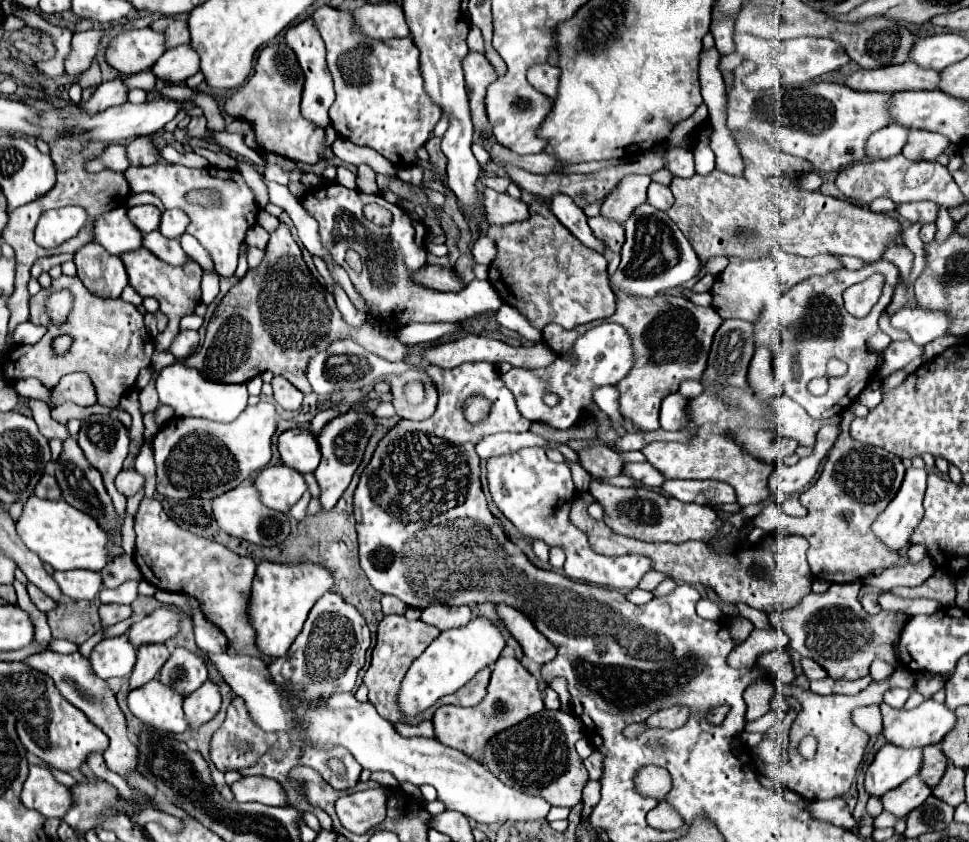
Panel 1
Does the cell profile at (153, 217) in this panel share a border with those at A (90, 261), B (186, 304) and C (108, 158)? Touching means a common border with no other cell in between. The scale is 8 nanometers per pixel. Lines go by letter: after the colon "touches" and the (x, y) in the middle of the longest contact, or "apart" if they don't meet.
A: apart
B: apart
C: apart

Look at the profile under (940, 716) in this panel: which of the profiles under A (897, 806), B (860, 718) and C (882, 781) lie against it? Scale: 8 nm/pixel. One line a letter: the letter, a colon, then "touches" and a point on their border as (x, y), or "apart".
A: apart
B: touches (881, 718)
C: touches (904, 747)

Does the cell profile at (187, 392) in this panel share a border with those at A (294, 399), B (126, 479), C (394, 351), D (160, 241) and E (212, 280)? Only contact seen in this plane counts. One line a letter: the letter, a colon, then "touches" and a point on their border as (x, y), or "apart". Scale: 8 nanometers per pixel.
A: apart
B: apart
C: touches (210, 379)
D: apart
E: apart

